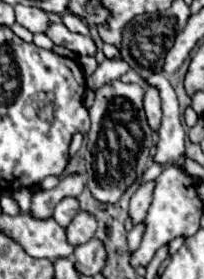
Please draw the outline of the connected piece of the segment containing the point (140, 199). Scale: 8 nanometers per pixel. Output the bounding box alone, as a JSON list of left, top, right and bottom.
[129,181,153,225]

